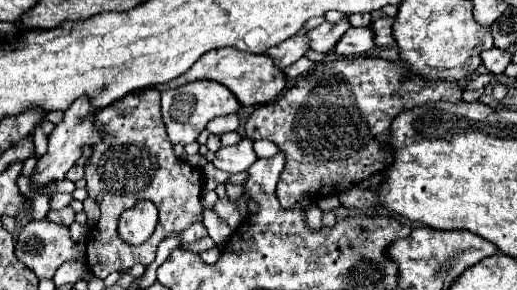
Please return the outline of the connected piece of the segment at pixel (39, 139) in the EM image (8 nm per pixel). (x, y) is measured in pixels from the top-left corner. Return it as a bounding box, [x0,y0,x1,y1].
[33,125,48,158]

